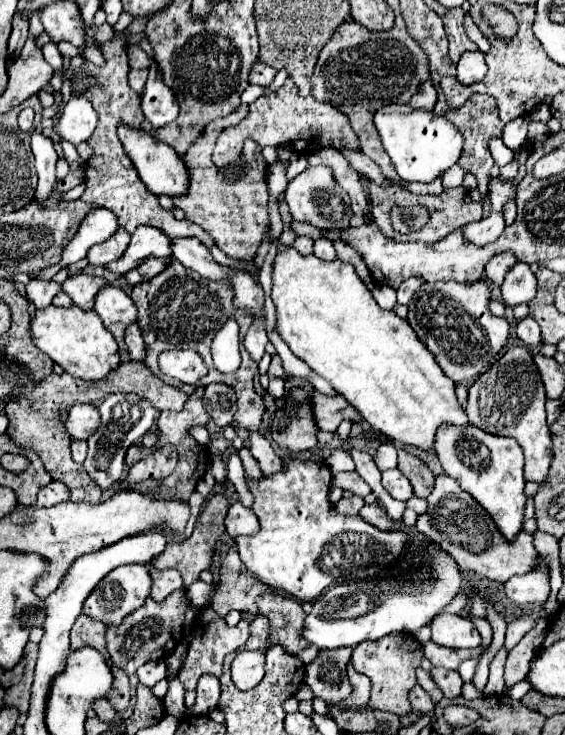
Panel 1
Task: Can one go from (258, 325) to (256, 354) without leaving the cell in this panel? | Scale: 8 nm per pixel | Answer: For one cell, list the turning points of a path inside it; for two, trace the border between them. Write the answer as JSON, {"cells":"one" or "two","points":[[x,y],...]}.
{"cells":"one","points":[[252,340]]}

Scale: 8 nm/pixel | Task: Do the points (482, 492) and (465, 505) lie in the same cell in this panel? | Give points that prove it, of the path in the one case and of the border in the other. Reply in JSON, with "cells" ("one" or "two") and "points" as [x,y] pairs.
{"cells":"two","points":[[444,471],[451,478],[454,478],[463,490],[469,492],[483,508],[487,509],[491,518],[499,527],[501,534],[507,540],[510,540]]}

